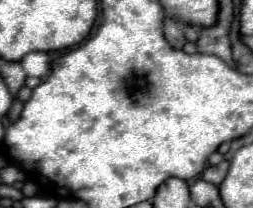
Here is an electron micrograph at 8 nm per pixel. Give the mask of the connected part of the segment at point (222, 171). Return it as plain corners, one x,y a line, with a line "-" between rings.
223,160
217,166
207,166
205,172
203,172
203,180
211,182
211,184
221,184
225,174
227,174
227,170
229,170
229,162
227,160

